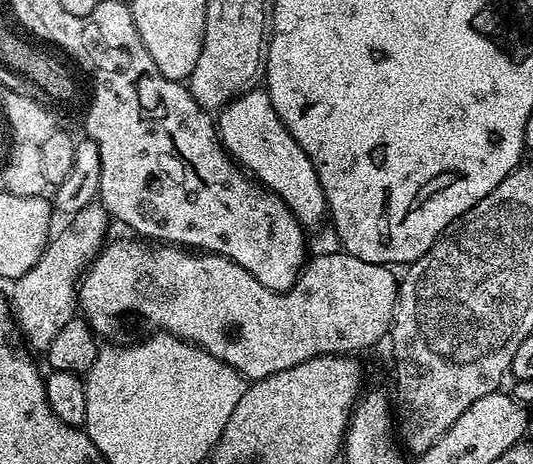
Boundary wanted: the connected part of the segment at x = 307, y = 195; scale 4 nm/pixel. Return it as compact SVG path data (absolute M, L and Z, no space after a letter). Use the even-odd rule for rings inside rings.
M267 89L248 90L229 102L219 111L218 133L221 144L231 154L233 162L247 171L264 189L278 195L288 205L301 226L316 228L323 223L320 222L323 218L325 221L328 201L322 192L318 172L314 172L310 156L302 152L298 140L290 136L286 124L282 124L278 112L274 112L274 104Z

